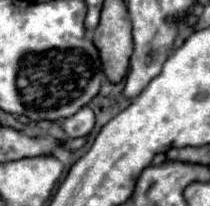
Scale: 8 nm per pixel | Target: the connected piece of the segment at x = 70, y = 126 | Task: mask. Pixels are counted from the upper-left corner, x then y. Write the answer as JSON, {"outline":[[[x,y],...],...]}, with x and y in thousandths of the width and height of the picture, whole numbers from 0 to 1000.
{"outline":[[[429,519],[381,529],[362,568],[324,568],[324,587],[295,597],[295,626],[314,665],[410,665],[448,617],[448,549]]]}

